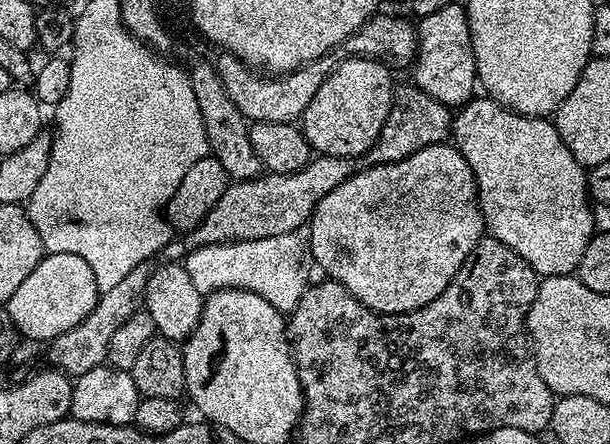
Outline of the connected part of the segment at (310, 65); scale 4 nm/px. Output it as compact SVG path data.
M220 50L219 56L213 59L213 66L225 93L229 93L233 105L241 109L241 113L251 123L294 123L298 124L303 118L309 101L313 101L313 93L321 89L321 81L335 68L337 59L334 54L328 53L309 61L304 67L296 71L284 71L268 77L258 70L252 69L246 63L230 55L227 51Z

